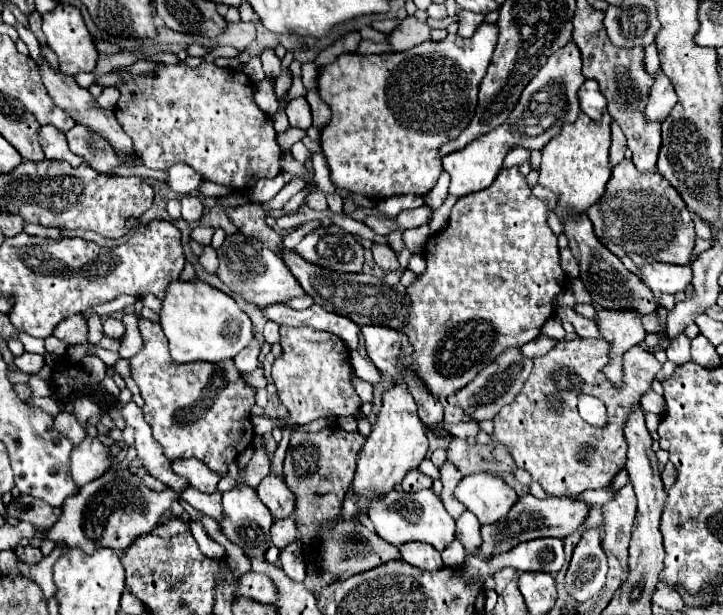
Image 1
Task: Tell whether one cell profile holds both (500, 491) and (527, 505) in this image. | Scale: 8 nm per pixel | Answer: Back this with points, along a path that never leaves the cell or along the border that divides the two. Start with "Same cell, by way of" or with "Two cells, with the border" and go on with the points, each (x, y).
Two cells, with the border (481, 525), (493, 524), (505, 518), (510, 508), (519, 500), (519, 497)

